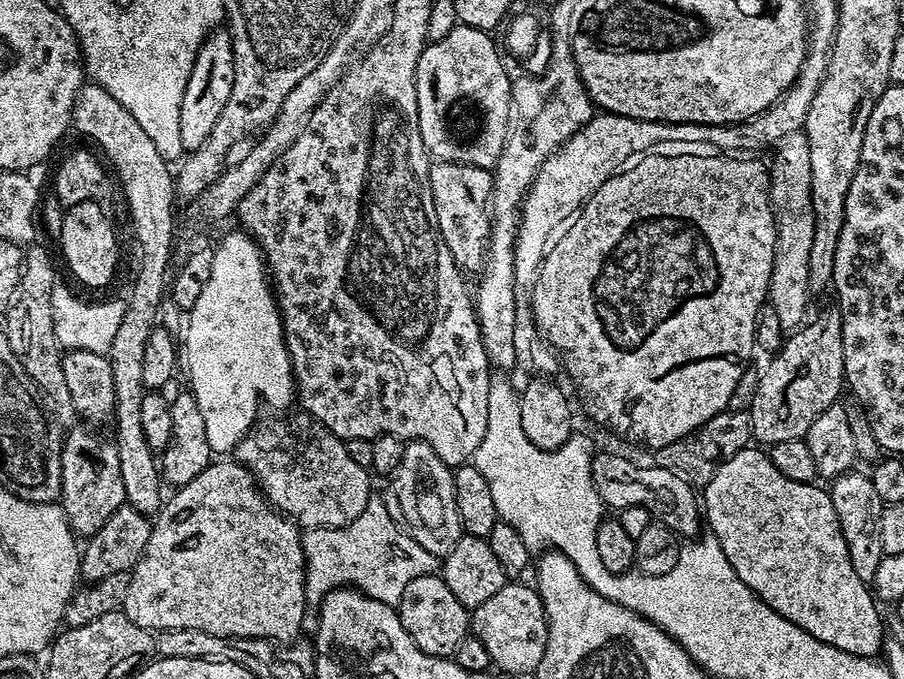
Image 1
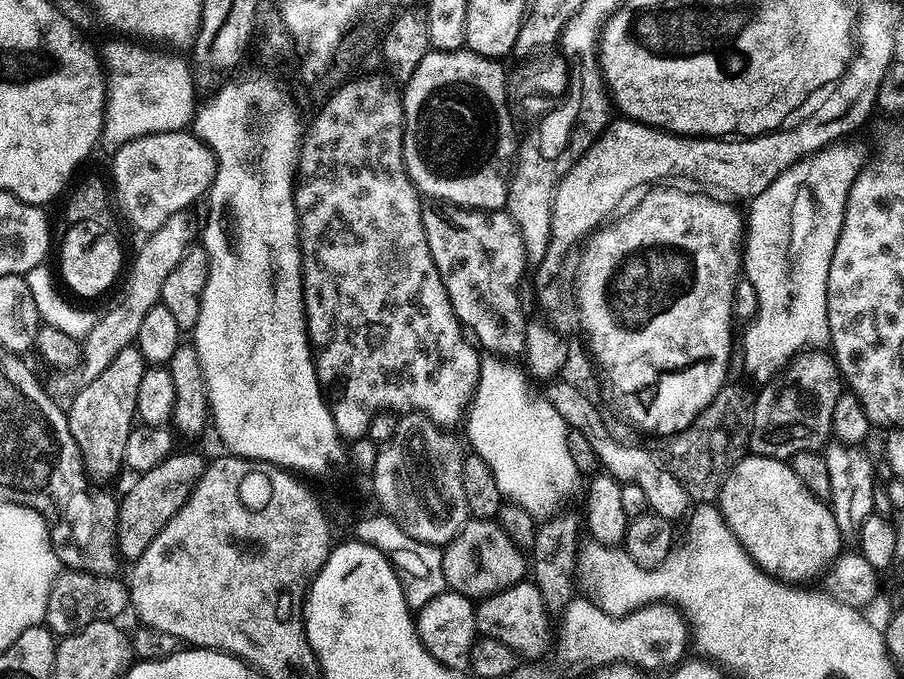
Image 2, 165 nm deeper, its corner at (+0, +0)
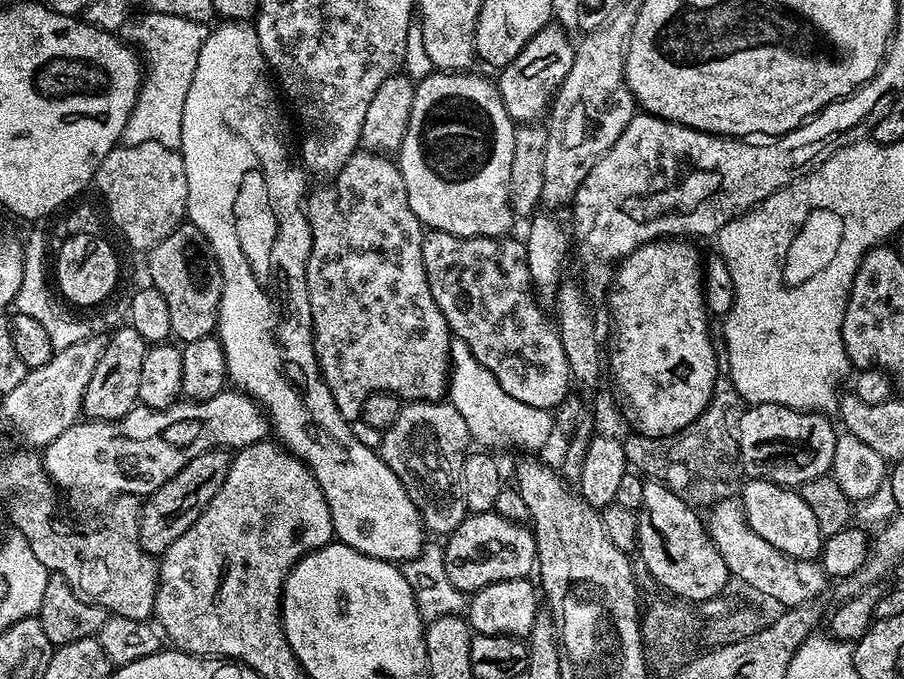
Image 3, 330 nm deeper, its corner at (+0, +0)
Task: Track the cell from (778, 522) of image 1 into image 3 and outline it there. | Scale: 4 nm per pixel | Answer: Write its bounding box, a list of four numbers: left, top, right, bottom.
[738,478,822,560]

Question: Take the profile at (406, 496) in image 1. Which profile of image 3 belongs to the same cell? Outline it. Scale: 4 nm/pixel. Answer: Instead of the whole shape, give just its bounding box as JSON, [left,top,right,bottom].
[378,402,470,537]

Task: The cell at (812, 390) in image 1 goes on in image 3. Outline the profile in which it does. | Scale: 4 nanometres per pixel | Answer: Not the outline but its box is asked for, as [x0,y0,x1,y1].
[738,404,838,490]

